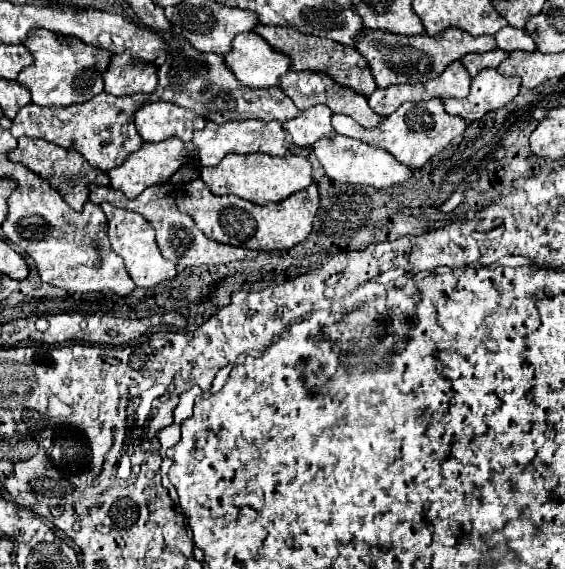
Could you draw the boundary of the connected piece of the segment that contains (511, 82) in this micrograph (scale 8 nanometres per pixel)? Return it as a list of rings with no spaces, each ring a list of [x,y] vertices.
[[[495,68],[481,70],[473,82],[467,98],[445,98],[443,106],[449,114],[461,116],[465,120],[479,120],[487,112],[505,106],[519,92],[517,76],[503,76]]]

